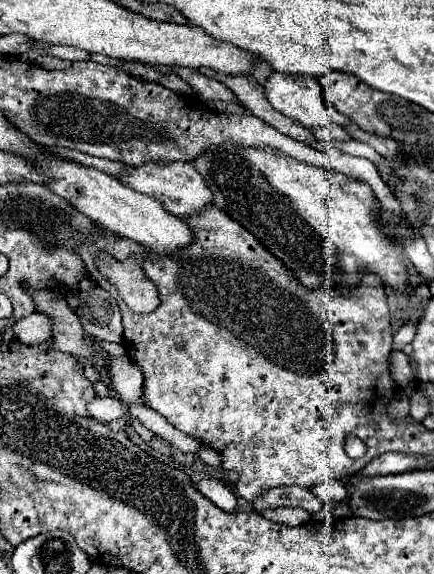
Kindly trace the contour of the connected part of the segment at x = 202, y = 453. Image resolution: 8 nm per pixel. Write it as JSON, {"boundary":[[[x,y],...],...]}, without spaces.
{"boundary":[[[202,447],[202,449],[198,451],[198,456],[210,466],[218,467],[221,465],[221,456],[213,449]]]}

